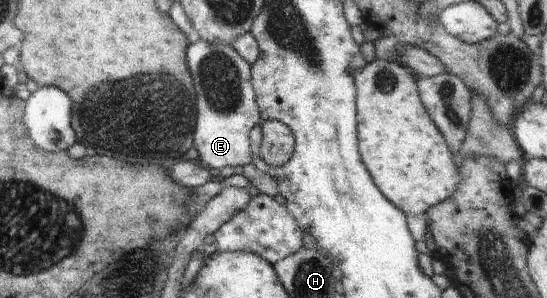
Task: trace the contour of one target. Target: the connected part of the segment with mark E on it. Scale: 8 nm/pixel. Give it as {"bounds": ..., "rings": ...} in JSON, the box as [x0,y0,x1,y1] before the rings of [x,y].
{"bounds":[185,38,262,170],"rings":[[[197,38],[190,42],[185,57],[197,100],[197,125],[193,132],[193,147],[198,152],[198,160],[206,168],[217,170],[250,164],[253,154],[249,136],[251,130],[262,121],[251,83],[251,65],[230,44],[212,44]]]}

